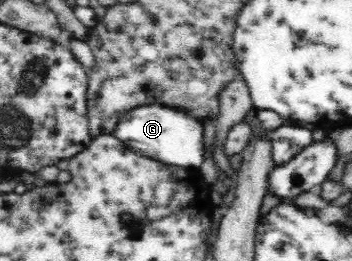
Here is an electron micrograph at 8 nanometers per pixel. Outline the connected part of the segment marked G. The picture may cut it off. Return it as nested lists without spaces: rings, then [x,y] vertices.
[[[145,105],[123,113],[112,135],[126,148],[168,166],[200,169],[204,160],[204,128],[197,117],[165,105]]]

